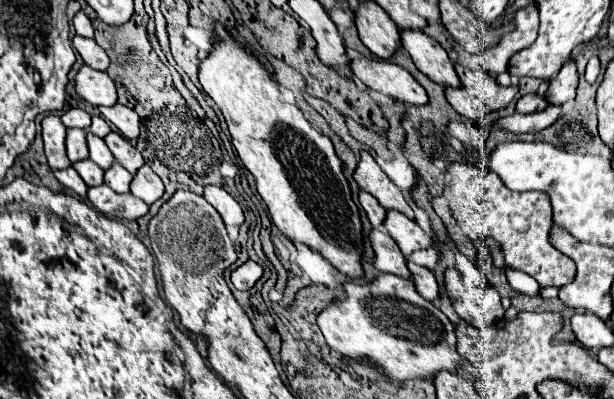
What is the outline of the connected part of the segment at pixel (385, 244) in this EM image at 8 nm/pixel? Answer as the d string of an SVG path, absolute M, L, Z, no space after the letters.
M372 230L370 234L372 244L374 244L374 266L380 272L388 272L388 274L396 274L402 278L412 278L408 266L406 266L406 258L402 256L402 252L398 252L398 244L394 244L394 238L390 234Z

